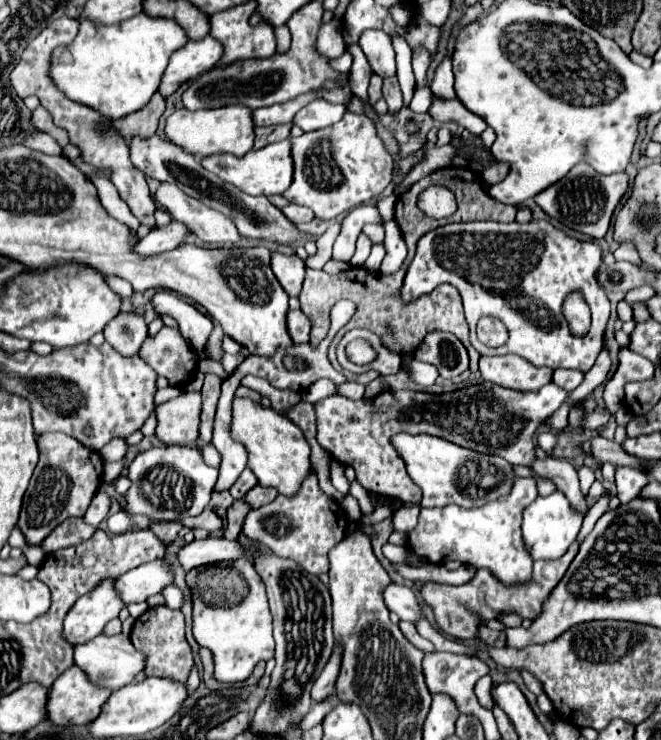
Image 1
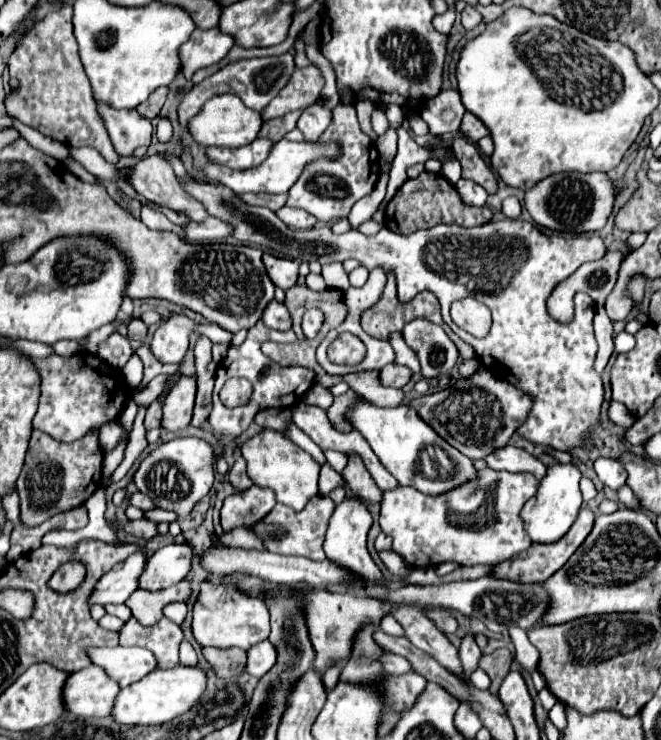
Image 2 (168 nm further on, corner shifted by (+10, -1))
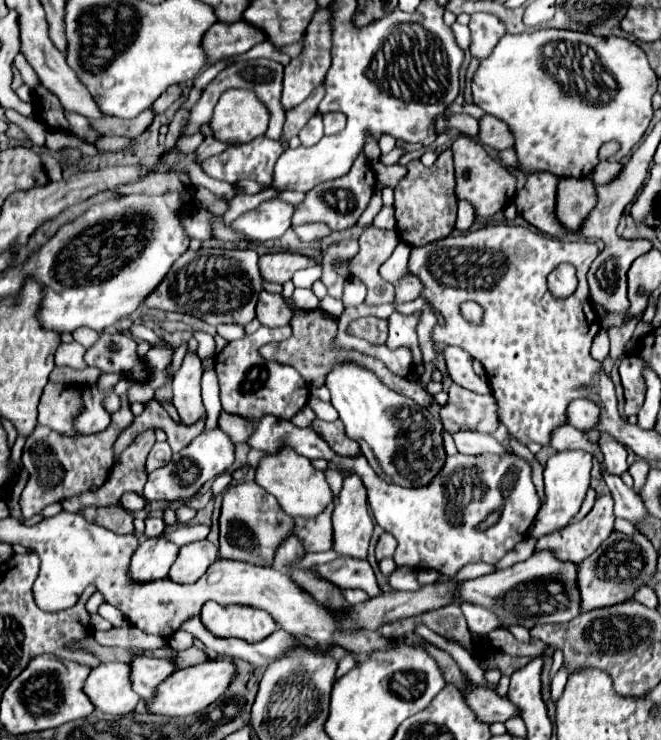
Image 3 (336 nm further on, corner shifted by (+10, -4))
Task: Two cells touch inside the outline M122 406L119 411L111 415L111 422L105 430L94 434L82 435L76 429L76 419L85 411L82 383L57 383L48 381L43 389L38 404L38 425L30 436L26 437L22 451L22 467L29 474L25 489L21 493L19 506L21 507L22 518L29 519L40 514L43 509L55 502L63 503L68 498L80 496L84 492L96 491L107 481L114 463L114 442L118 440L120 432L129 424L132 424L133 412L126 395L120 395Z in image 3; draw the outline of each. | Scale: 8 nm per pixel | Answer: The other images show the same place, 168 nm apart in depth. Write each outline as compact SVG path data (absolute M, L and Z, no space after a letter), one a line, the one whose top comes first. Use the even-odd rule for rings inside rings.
M48 381L38 404L38 425L63 436L78 437L76 419L85 411L82 383Z
M120 395L120 398L122 406L111 415L109 426L101 432L69 437L37 425L33 433L26 437L22 451L22 467L28 472L29 479L19 500L22 518L29 519L55 502L63 503L68 498L96 491L103 486L115 464L114 442L118 440L120 432L132 424L134 417L127 396Z

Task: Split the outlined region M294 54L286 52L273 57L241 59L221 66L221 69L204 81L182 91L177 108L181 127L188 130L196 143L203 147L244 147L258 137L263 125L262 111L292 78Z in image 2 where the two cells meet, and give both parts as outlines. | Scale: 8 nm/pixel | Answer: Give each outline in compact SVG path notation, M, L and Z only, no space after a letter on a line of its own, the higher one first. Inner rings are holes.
M291 51L275 57L257 57L227 63L227 65L221 66L221 69L214 75L205 77L204 81L192 86L189 90L182 91L183 97L181 97L181 103L177 108L178 121L183 129L188 130L189 120L198 115L202 106L205 106L209 99L222 93L238 95L247 107L262 114L269 102L281 92L281 89L292 78L294 69L296 69L294 54Z
M222 93L209 99L198 115L189 120L188 133L205 148L215 146L234 149L252 143L258 137L262 125L262 114L247 107L238 95Z

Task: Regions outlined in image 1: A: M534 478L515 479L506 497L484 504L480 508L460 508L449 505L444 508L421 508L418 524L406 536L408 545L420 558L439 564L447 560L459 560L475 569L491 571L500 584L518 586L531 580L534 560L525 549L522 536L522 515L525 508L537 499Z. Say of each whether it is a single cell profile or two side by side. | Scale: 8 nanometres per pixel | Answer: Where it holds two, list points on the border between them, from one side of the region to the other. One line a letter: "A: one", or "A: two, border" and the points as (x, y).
A: one

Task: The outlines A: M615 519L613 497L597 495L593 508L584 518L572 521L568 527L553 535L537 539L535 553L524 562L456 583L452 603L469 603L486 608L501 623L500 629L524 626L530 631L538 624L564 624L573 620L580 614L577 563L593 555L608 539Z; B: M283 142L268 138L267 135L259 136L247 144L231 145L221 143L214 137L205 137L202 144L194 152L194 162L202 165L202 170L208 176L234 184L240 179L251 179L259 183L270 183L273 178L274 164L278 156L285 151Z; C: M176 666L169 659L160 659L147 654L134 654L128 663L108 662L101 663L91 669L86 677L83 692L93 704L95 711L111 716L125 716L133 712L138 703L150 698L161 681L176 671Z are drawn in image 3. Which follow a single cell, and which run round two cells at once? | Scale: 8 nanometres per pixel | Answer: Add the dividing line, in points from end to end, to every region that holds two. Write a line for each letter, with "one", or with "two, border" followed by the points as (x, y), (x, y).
A: two, border (535, 553), (548, 550), (561, 562), (576, 564)
B: two, border (232, 146), (210, 155), (202, 164)
C: two, border (128, 663), (129, 686), (142, 700)

